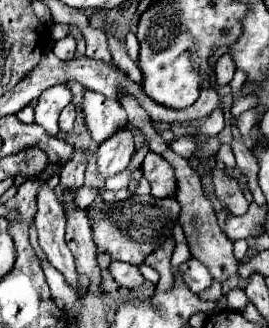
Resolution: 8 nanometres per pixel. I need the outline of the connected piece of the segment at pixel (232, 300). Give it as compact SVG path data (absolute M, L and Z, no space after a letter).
M240 288L229 291L226 300L228 309L234 311L242 311L249 302L245 291Z

